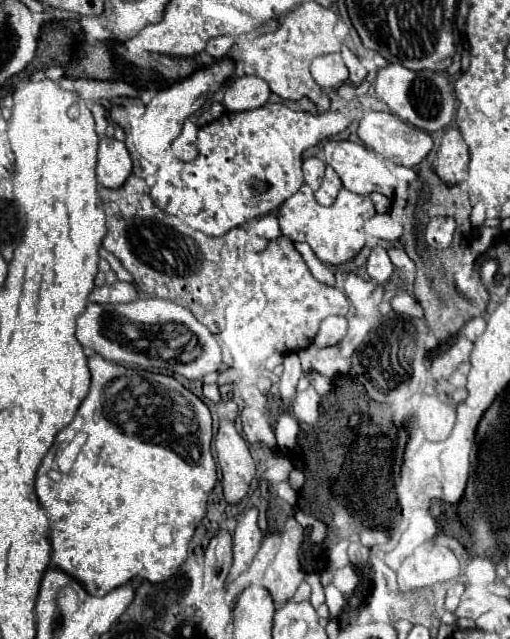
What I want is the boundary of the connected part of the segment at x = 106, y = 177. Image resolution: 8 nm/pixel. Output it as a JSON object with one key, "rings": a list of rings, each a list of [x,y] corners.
{"rings":[[[111,136],[101,138],[99,142],[99,160],[97,160],[97,180],[105,188],[119,188],[131,174],[131,156],[125,142],[119,142]]]}

